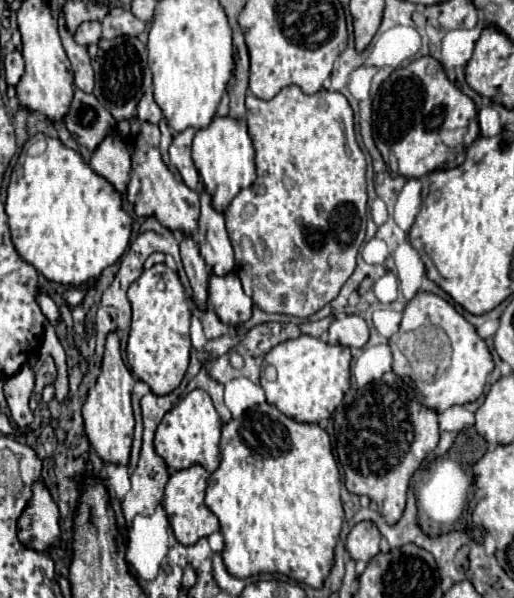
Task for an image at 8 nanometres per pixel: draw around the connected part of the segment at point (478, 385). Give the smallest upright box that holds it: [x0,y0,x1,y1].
[399,292,493,414]

